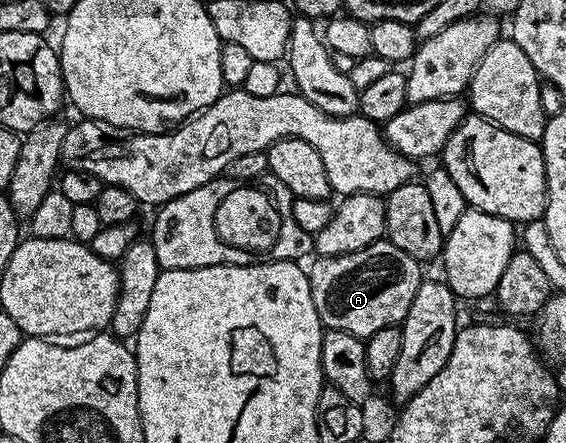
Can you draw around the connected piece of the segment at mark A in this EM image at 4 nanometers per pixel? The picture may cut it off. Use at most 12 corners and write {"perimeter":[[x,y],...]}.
{"perimeter":[[385,238],[309,265],[323,329],[401,325],[424,279]]}

